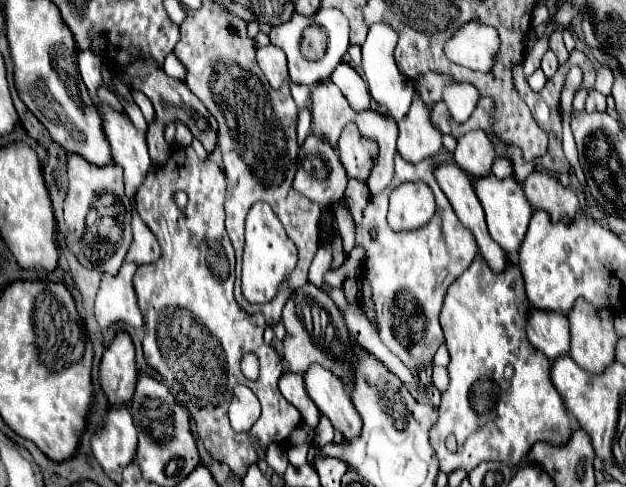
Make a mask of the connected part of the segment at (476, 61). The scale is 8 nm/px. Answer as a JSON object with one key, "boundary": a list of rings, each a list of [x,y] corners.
{"boundary":[[[467,23],[447,43],[445,55],[473,71],[491,71],[495,55],[499,53],[497,31],[489,25]]]}

